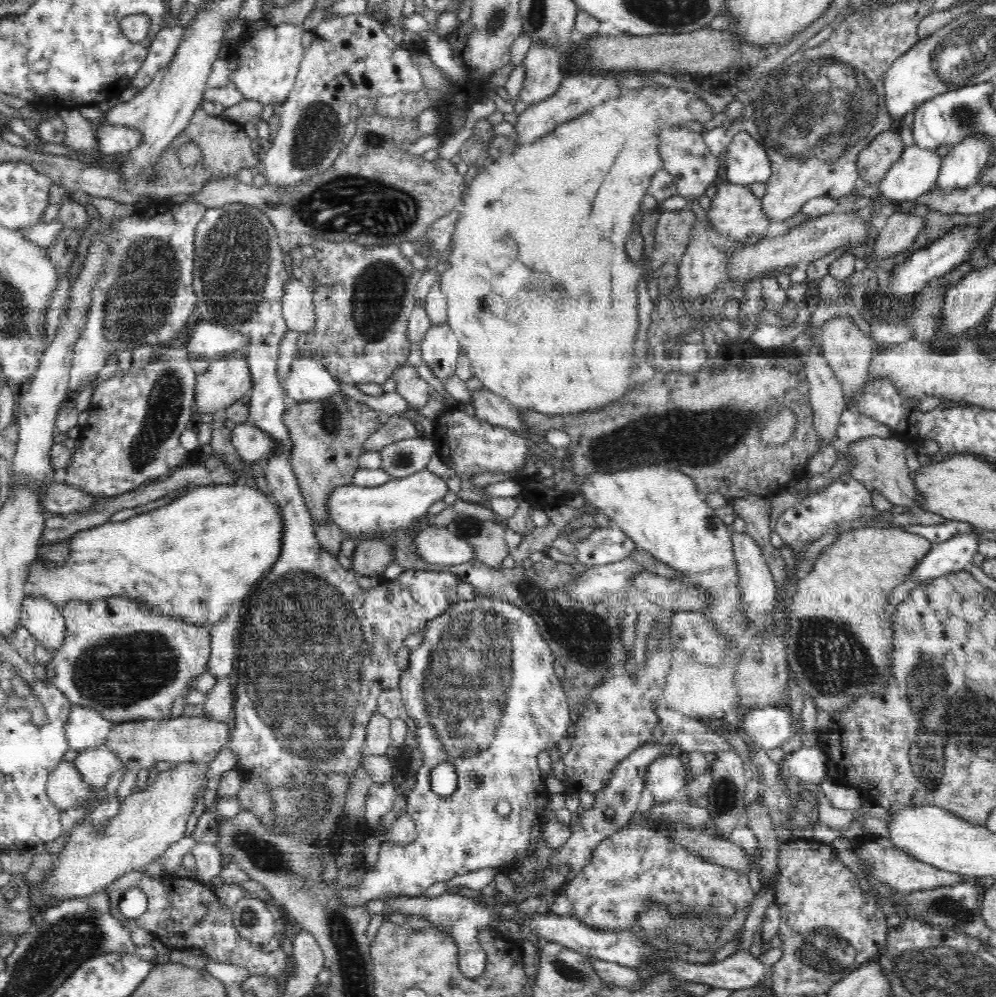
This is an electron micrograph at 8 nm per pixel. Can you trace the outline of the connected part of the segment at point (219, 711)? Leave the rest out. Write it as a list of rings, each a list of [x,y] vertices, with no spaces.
[[[228,675],[224,680],[218,680],[217,684],[206,694],[203,703],[205,718],[212,722],[232,722],[234,708],[234,696]]]

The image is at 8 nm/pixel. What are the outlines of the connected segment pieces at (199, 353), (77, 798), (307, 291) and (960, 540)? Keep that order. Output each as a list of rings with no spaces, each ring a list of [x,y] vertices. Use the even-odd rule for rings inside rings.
[[[201,321],[194,324],[191,335],[183,341],[183,346],[192,360],[216,360],[240,353],[248,343],[249,338],[239,332]]]
[[[59,762],[50,773],[45,795],[60,811],[79,806],[90,796],[89,784],[82,777],[74,762]]]
[[[294,277],[287,280],[284,289],[281,305],[287,328],[297,333],[312,330],[316,324],[316,313],[309,282]]]
[[[957,533],[944,542],[934,544],[933,550],[906,582],[929,583],[951,572],[966,570],[977,553],[980,540],[978,533]]]

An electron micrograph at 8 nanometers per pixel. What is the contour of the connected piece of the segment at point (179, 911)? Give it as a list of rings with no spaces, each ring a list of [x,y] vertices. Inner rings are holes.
[[[130,872],[114,880],[107,886],[111,904],[110,913],[116,917],[122,927],[131,933],[136,928],[144,928],[159,939],[165,947],[172,950],[186,951],[199,948],[206,954],[208,960],[220,964],[234,964],[246,968],[248,974],[273,976],[275,980],[286,974],[286,968],[295,970],[296,963],[292,954],[287,954],[279,948],[272,952],[262,950],[262,945],[254,944],[240,936],[234,927],[232,909],[224,908],[215,900],[214,891],[208,883],[202,883],[196,877],[151,876],[143,872]],[[138,887],[147,896],[146,912],[132,920],[123,917],[119,902],[126,890]]]

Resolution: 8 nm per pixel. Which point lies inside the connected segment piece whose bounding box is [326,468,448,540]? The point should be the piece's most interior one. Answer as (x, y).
(360, 512)

